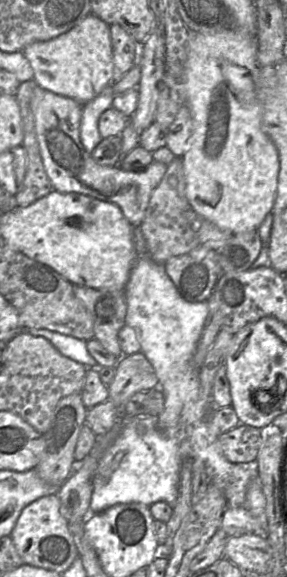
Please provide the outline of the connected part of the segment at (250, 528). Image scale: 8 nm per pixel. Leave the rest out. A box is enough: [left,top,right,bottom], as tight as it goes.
[220,507,266,537]

